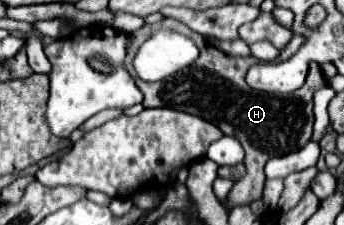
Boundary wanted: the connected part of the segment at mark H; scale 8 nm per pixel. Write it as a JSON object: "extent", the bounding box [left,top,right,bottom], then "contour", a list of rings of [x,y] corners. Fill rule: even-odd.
{"extent":[123,17,327,209],"contour":[[[166,17],[158,23],[145,24],[131,35],[133,35],[133,41],[127,47],[127,57],[125,57],[123,65],[135,79],[135,85],[145,95],[143,107],[169,107],[169,109],[185,111],[185,113],[191,113],[191,115],[199,115],[199,117],[211,121],[213,125],[217,125],[225,135],[237,137],[241,141],[243,149],[245,149],[247,175],[235,183],[235,187],[231,189],[231,193],[225,201],[225,207],[231,209],[231,207],[237,207],[237,205],[243,205],[243,203],[253,203],[255,199],[261,199],[263,197],[263,187],[261,187],[263,167],[265,167],[267,159],[293,153],[293,151],[301,149],[305,143],[311,141],[311,133],[313,133],[313,93],[327,85],[325,75],[321,79],[321,67],[317,63],[309,63],[305,87],[301,87],[299,91],[289,93],[289,95],[279,95],[279,99],[277,99],[275,93],[271,95],[271,93],[255,91],[247,85],[245,75],[247,75],[247,69],[253,63],[257,63],[255,57],[247,57],[247,59],[227,57],[219,49],[215,49],[211,43],[207,43],[207,39],[203,35],[192,31],[178,20]],[[161,28],[173,29],[188,37],[193,37],[193,41],[197,43],[201,53],[199,53],[199,59],[193,63],[191,69],[183,69],[183,71],[171,75],[165,81],[143,83],[141,79],[136,77],[132,66],[133,57],[145,42],[145,39],[155,29]],[[243,135],[247,135],[249,141],[243,141]]]}

